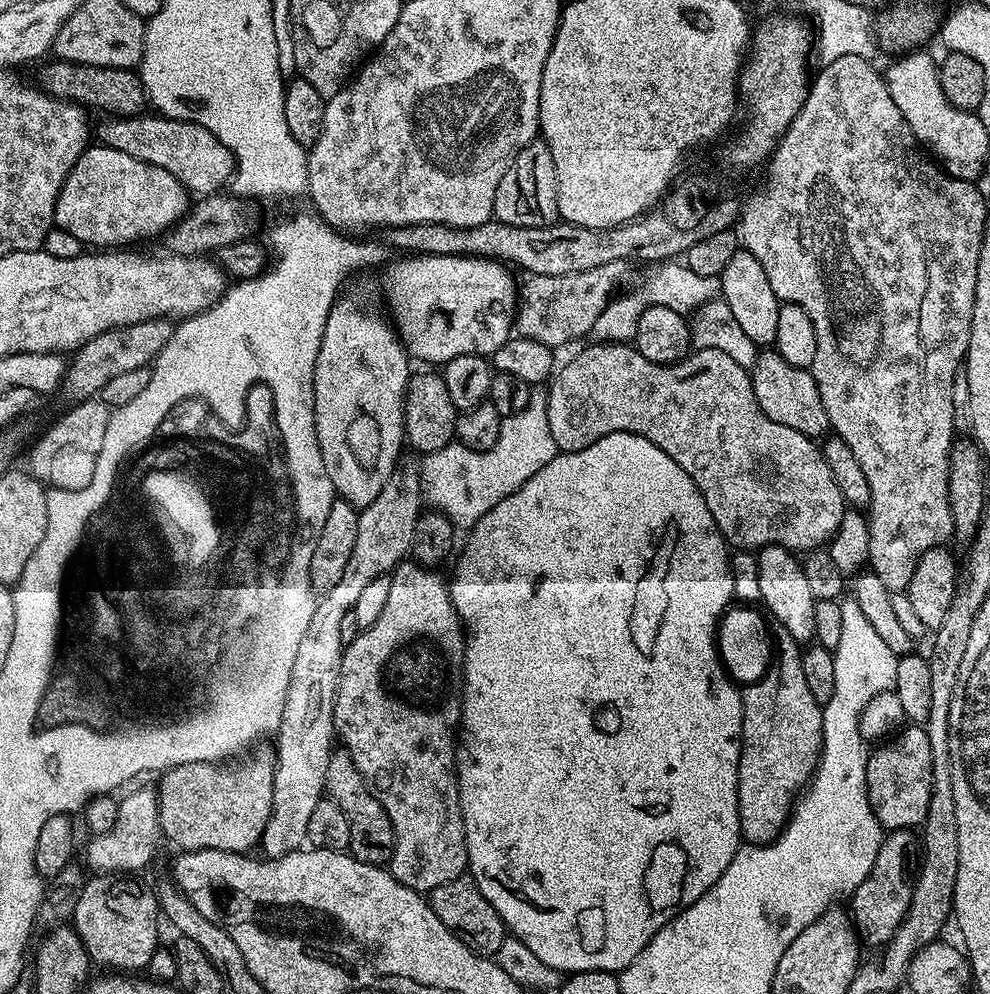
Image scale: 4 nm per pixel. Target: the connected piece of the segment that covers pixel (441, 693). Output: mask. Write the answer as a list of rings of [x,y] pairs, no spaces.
[[[401,562],[396,565],[391,573],[390,594],[386,597],[386,606],[382,609],[382,614],[378,614],[378,622],[374,622],[374,626],[357,631],[355,633],[357,636],[347,641],[344,657],[340,663],[340,681],[336,683],[336,701],[332,715],[332,727],[339,743],[340,740],[344,743],[341,744],[343,751],[350,754],[354,766],[358,768],[358,774],[362,774],[362,778],[368,783],[368,789],[376,795],[378,802],[382,802],[392,823],[394,830],[394,850],[390,861],[392,877],[402,886],[421,894],[431,894],[438,886],[461,879],[468,867],[460,795],[456,785],[456,756],[454,751],[452,752],[452,735],[457,735],[460,722],[458,689],[462,684],[462,664],[458,659],[458,653],[462,648],[462,625],[460,615],[456,613],[452,599],[448,596],[448,580],[440,577],[438,573],[440,572],[431,567],[424,567],[415,562]]]

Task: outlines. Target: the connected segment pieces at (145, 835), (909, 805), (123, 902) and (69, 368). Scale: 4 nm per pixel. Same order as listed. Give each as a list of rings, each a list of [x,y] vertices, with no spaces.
[[[136,788],[133,792],[125,791],[124,797],[115,805],[117,817],[114,820],[113,829],[106,836],[92,836],[89,839],[88,849],[84,852],[84,860],[93,868],[96,874],[140,874],[144,867],[156,856],[156,847],[162,844],[162,833],[160,831],[160,815],[156,805],[157,789]]]
[[[904,726],[887,742],[881,743],[877,752],[873,751],[866,766],[866,786],[868,801],[878,818],[880,827],[885,830],[916,830],[927,818],[932,792],[932,766],[930,741],[927,737],[927,727]]]
[[[92,878],[96,880],[88,880],[84,884],[84,889],[79,889],[78,895],[76,897],[76,909],[72,915],[71,923],[74,925],[76,932],[80,936],[80,941],[83,942],[84,947],[88,949],[88,959],[93,965],[101,964],[104,970],[111,970],[116,974],[136,974],[139,970],[147,969],[150,958],[156,953],[158,947],[158,941],[156,941],[156,935],[160,932],[160,924],[162,925],[162,913],[160,911],[160,906],[156,900],[156,893],[150,887],[143,888],[139,884],[139,879],[136,878]]]
[[[157,318],[155,320],[143,320],[137,324],[127,324],[121,328],[111,328],[94,338],[90,338],[71,353],[67,361],[64,378],[62,381],[62,393],[68,402],[79,402],[93,399],[110,382],[110,378],[117,374],[126,374],[129,370],[148,368],[156,355],[162,350],[172,337],[174,324],[171,319]]]

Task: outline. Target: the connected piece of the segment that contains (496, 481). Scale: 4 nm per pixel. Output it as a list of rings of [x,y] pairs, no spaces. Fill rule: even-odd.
[[[536,394],[521,412],[515,412],[513,416],[505,416],[501,419],[500,433],[494,446],[490,446],[490,450],[475,452],[466,446],[453,442],[442,450],[427,453],[423,457],[424,468],[422,467],[420,472],[422,496],[427,503],[428,500],[432,503],[429,505],[433,509],[439,510],[447,516],[449,522],[457,529],[470,530],[498,502],[502,502],[502,498],[514,494],[514,490],[518,490],[531,476],[538,474],[538,470],[542,470],[542,466],[546,466],[546,462],[553,460],[557,454],[558,449],[554,442],[554,434],[550,434],[548,401],[543,395]]]

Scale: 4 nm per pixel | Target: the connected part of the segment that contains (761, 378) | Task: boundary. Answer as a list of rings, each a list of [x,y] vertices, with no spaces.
[[[764,350],[757,355],[750,375],[754,398],[766,418],[790,426],[790,430],[798,430],[809,438],[823,437],[829,431],[826,406],[822,406],[822,394],[818,394],[818,386],[809,369],[790,366],[790,362],[775,350]]]

